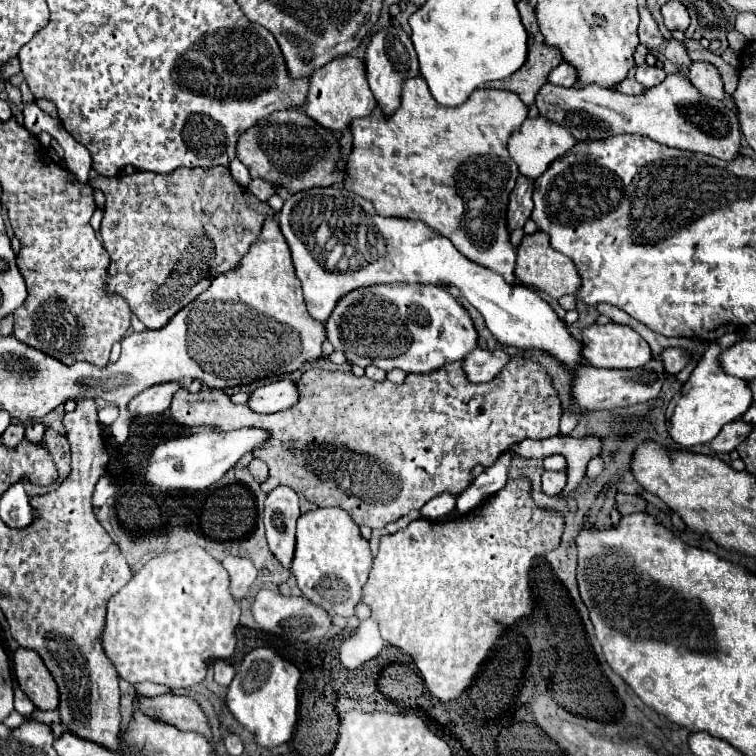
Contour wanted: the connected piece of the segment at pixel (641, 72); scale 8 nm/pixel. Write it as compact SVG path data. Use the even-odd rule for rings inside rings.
M643 63L635 69L635 79L649 89L649 87L659 85L665 79L665 71L661 67L649 67L647 63Z

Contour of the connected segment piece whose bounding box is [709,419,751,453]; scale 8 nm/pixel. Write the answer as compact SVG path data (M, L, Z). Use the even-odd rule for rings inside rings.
M735 419L733 423L727 423L719 435L709 443L709 447L715 451L715 453L729 453L733 451L751 431L751 425L741 421L741 419Z

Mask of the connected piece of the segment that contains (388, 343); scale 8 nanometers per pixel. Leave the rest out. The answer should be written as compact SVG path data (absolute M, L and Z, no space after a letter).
M379 283L379 285L373 285L373 287L359 287L359 289L353 289L349 291L347 295L343 295L331 317L327 319L325 323L325 329L327 329L327 339L333 343L333 347L337 351L343 351L347 361L351 365L359 365L359 367L369 367L369 365L375 365L383 371L391 371L391 369L401 369L405 373L429 373L429 371L435 371L437 367L449 363L449 361L461 361L467 351L473 351L477 347L477 331L473 327L473 321L469 319L469 313L449 295L449 291L445 287L437 287L437 285L427 285L427 283Z

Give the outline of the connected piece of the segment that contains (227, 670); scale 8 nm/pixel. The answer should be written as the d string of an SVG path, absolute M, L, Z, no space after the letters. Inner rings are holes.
M215 661L213 669L215 669L215 681L219 685L229 685L231 683L231 679L235 675L235 667L233 665L229 665L225 661Z

